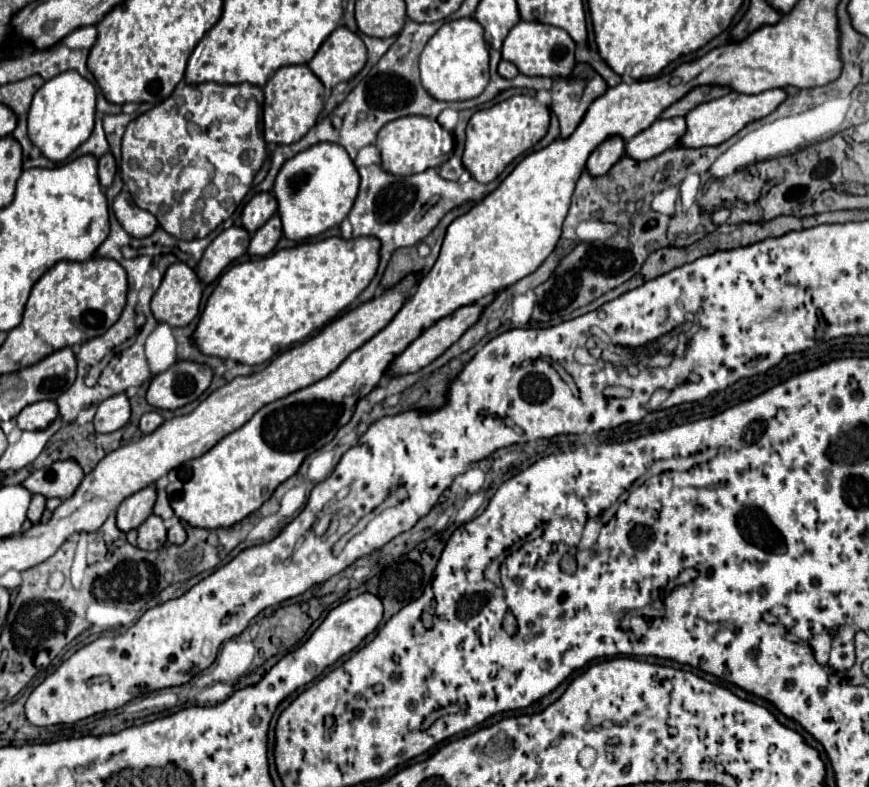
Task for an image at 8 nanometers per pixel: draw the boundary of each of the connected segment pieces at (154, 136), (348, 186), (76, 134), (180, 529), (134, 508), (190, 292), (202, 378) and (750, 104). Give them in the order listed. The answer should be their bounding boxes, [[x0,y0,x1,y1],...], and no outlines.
[[120,84,266,240],[274,142,358,240],[28,72,97,160],[168,522,186,544],[116,486,156,532],[152,262,202,326],[146,360,212,410],[682,88,786,148]]

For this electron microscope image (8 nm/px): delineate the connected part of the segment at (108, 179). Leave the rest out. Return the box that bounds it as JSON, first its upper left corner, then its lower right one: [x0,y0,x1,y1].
[98,152,116,188]

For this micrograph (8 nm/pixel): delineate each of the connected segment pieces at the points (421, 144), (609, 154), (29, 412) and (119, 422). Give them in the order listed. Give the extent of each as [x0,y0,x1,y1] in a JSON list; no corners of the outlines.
[[376,116,454,176],[586,136,624,176],[18,400,58,430],[94,394,130,432]]

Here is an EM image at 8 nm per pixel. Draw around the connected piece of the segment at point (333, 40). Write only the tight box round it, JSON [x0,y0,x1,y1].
[308,26,366,90]

